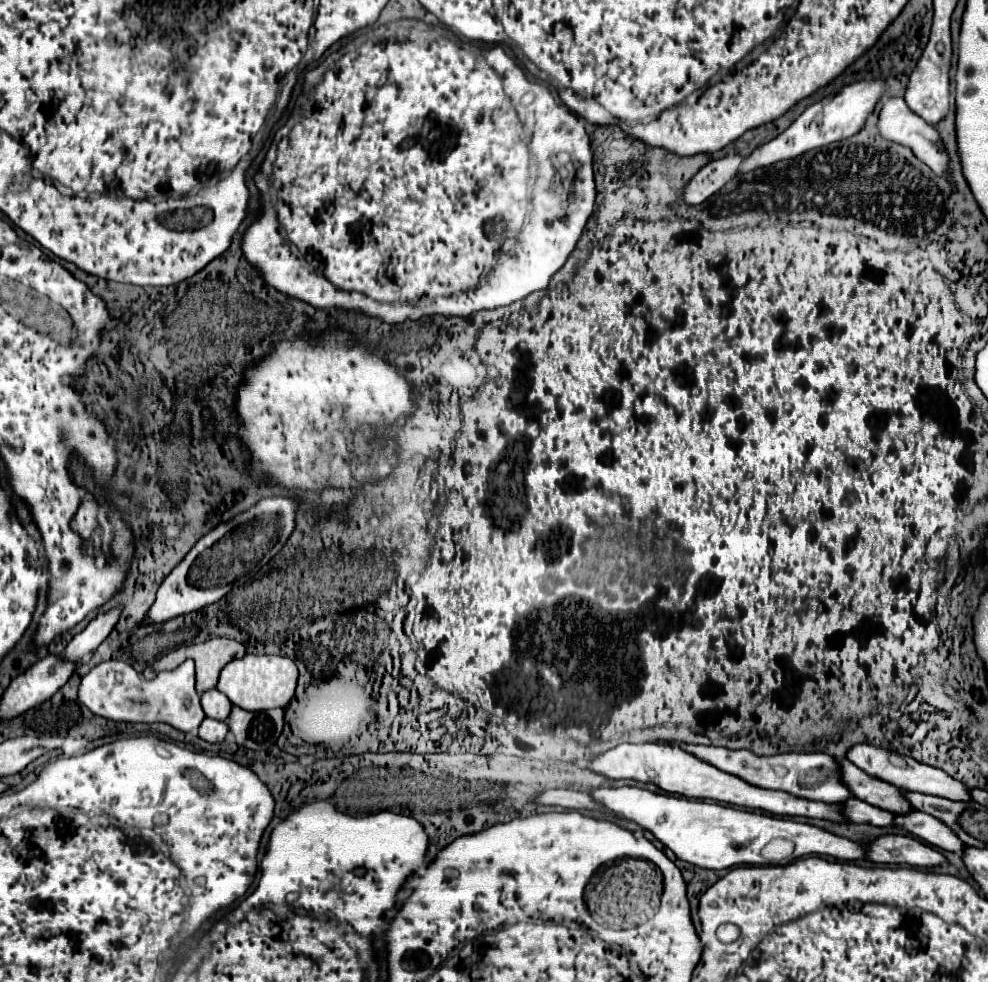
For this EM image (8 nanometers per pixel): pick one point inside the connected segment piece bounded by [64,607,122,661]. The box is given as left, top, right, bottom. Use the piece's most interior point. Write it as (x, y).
(87, 642)

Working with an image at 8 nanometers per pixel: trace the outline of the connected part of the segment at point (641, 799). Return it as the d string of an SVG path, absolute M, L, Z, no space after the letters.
M620 787L620 789L596 789L590 793L600 801L608 811L620 813L626 819L638 823L640 827L654 833L666 847L670 847L678 859L684 859L692 865L704 869L730 869L738 865L768 865L762 857L762 849L776 837L794 841L796 851L792 859L806 855L828 855L838 861L860 861L866 859L866 849L846 837L838 837L820 827L798 823L792 819L780 819L766 813L732 809L718 803L702 803L692 799L676 799L670 795L658 795L638 787Z

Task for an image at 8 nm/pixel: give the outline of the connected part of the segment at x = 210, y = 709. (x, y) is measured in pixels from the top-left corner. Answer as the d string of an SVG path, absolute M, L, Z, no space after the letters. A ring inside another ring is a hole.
M218 689L206 691L206 693L200 697L200 703L202 703L204 715L206 715L206 717L212 717L212 719L218 719L218 721L226 721L226 719L228 719L228 713L230 713L230 709L232 709L228 697L226 697L224 693L220 693Z

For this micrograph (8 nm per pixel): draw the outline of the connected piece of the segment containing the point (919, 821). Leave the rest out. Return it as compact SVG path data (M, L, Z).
M916 811L916 813L910 813L908 817L896 815L896 819L900 821L900 827L904 831L908 831L910 835L926 841L928 845L934 845L938 849L952 851L952 853L962 853L964 847L966 847L960 841L960 837L948 825L944 825L940 819L936 819L928 813Z

